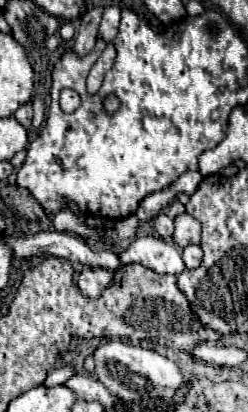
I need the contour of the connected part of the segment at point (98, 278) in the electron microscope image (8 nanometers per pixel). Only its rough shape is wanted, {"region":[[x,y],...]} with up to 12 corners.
{"region":[[84,268],[80,292],[94,300],[112,284],[112,272]]}

